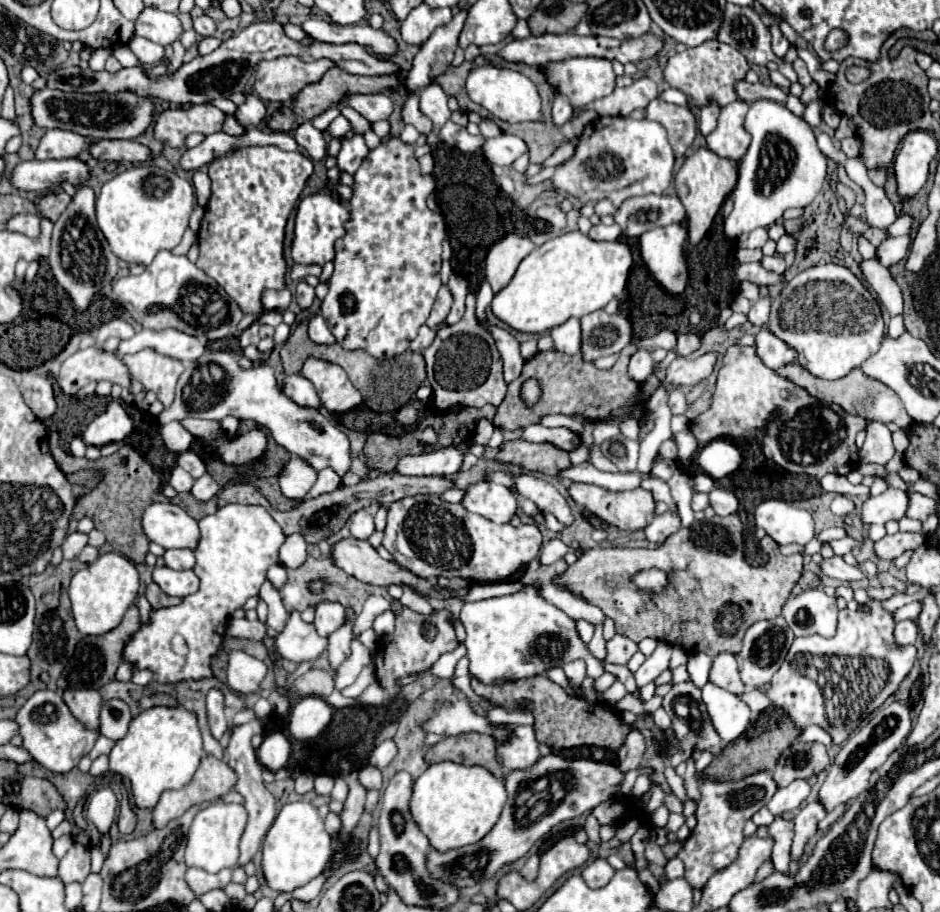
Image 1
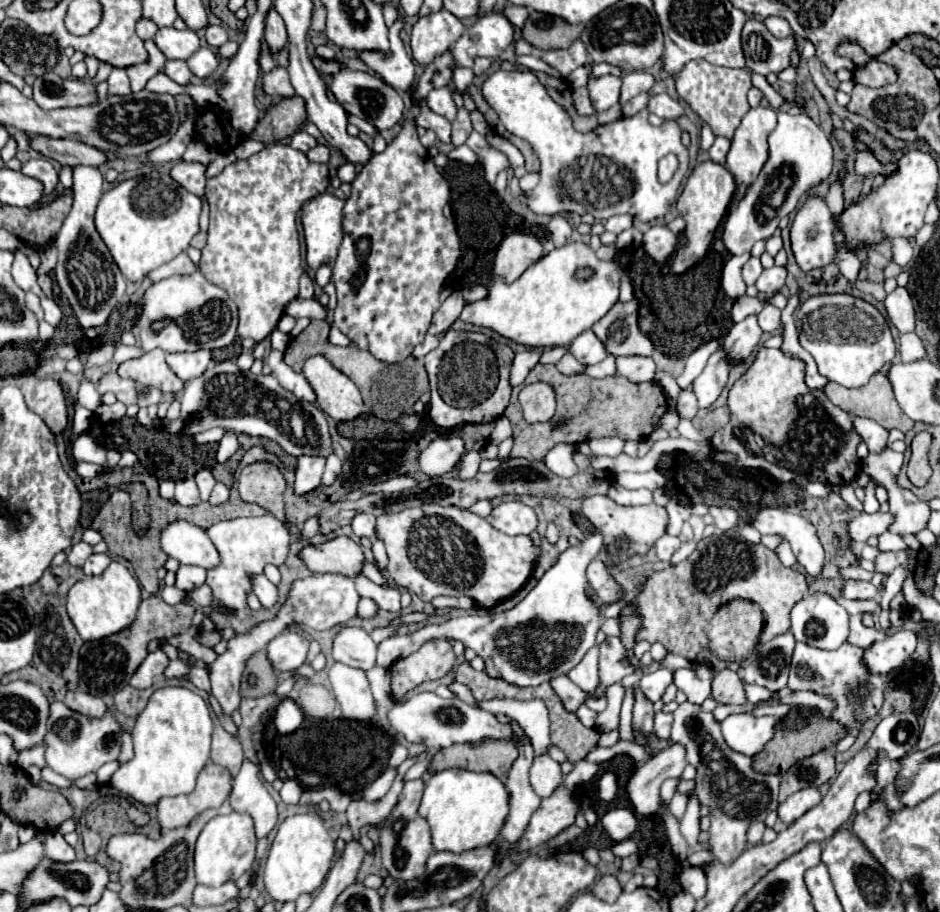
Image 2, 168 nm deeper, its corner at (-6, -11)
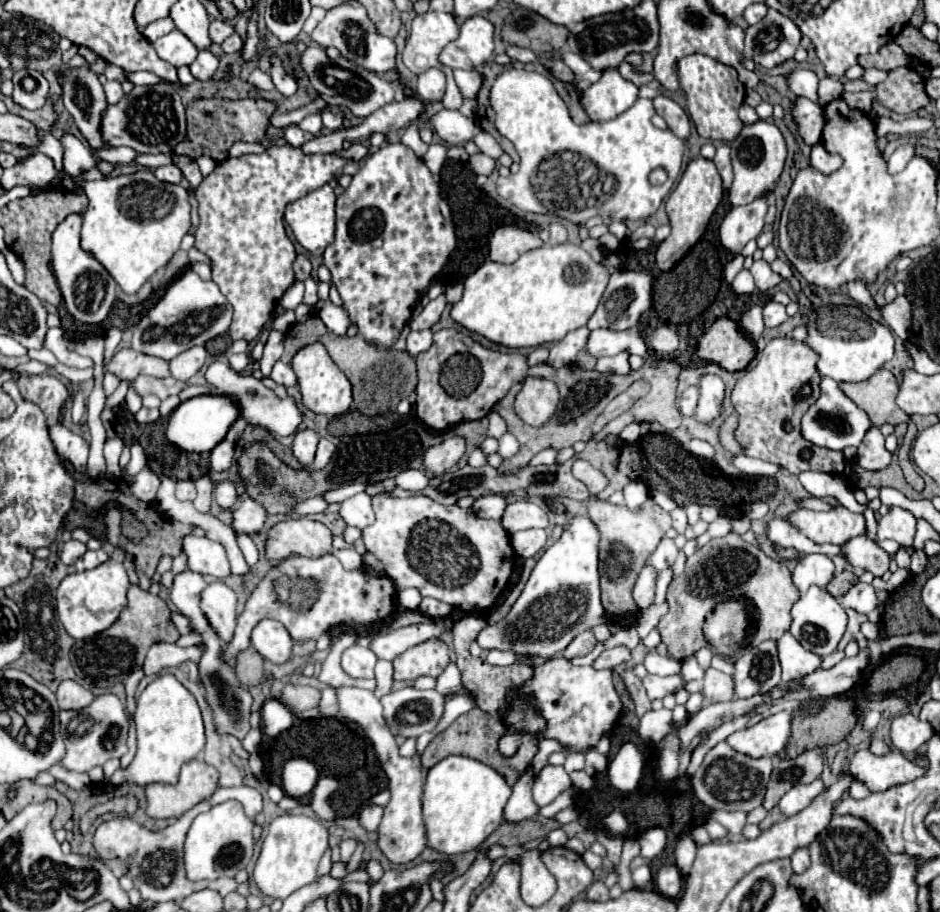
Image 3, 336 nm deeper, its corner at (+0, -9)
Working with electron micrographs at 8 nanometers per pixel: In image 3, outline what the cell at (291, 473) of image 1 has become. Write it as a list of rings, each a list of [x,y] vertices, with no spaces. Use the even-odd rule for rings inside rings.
[[[300,429],[294,433],[294,443],[292,443],[292,451],[296,455],[296,459],[310,469],[312,461],[314,461],[314,453],[316,453],[316,445],[318,445],[318,433],[314,429]]]

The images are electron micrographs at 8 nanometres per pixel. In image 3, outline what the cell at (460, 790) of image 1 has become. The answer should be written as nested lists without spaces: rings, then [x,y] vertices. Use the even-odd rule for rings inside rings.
[[[450,755],[438,761],[428,771],[422,799],[428,845],[444,855],[460,855],[480,847],[480,843],[502,823],[504,805],[510,795],[512,789],[506,785],[504,777],[476,759]]]

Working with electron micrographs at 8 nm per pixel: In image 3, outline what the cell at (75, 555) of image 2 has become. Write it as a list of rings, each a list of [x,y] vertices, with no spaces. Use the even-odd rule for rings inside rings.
[[[70,539],[70,541],[66,541],[66,543],[64,543],[64,547],[62,547],[60,561],[62,561],[64,565],[74,565],[74,561],[76,561],[78,557],[82,557],[84,553],[86,553],[86,545],[84,545],[84,543],[80,543],[80,541]]]

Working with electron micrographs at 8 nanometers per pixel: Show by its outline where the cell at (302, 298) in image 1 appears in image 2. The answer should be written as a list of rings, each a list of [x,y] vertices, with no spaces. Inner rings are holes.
[[[302,275],[300,279],[300,299],[312,299],[314,297],[314,283],[308,275]]]

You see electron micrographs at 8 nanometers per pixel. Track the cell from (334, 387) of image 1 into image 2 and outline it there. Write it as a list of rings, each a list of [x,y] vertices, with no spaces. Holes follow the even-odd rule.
[[[322,355],[310,357],[302,373],[316,391],[316,403],[326,415],[336,421],[352,421],[362,413],[364,401],[354,381],[332,367]]]

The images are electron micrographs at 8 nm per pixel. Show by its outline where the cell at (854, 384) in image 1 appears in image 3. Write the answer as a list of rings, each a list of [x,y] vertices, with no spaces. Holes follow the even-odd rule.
[[[878,369],[870,379],[860,383],[840,383],[842,391],[862,407],[874,425],[910,423],[910,417],[898,409],[898,381],[888,369]]]

